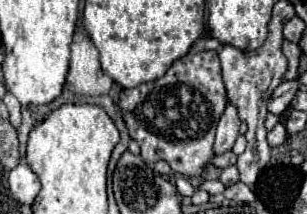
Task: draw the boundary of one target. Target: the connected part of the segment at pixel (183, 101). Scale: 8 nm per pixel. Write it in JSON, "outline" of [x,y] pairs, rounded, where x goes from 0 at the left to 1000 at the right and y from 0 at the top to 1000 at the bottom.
{"outline":[[[710,238],[612,248],[580,276],[534,360],[436,416],[397,416],[384,472],[417,621],[456,678],[463,743],[482,771],[534,743],[560,799],[606,827],[651,818],[697,724],[697,612],[730,491],[736,416],[717,360]]]}

